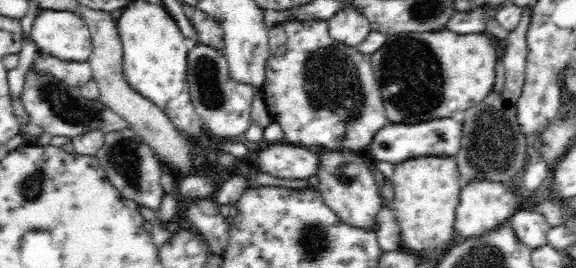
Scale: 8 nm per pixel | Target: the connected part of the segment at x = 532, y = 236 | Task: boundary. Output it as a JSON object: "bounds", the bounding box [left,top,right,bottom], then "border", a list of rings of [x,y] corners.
{"bounds":[510,210,550,249],"border":[[[520,210],[510,216],[510,224],[520,241],[535,249],[546,244],[550,225],[541,213],[534,210]]]}

